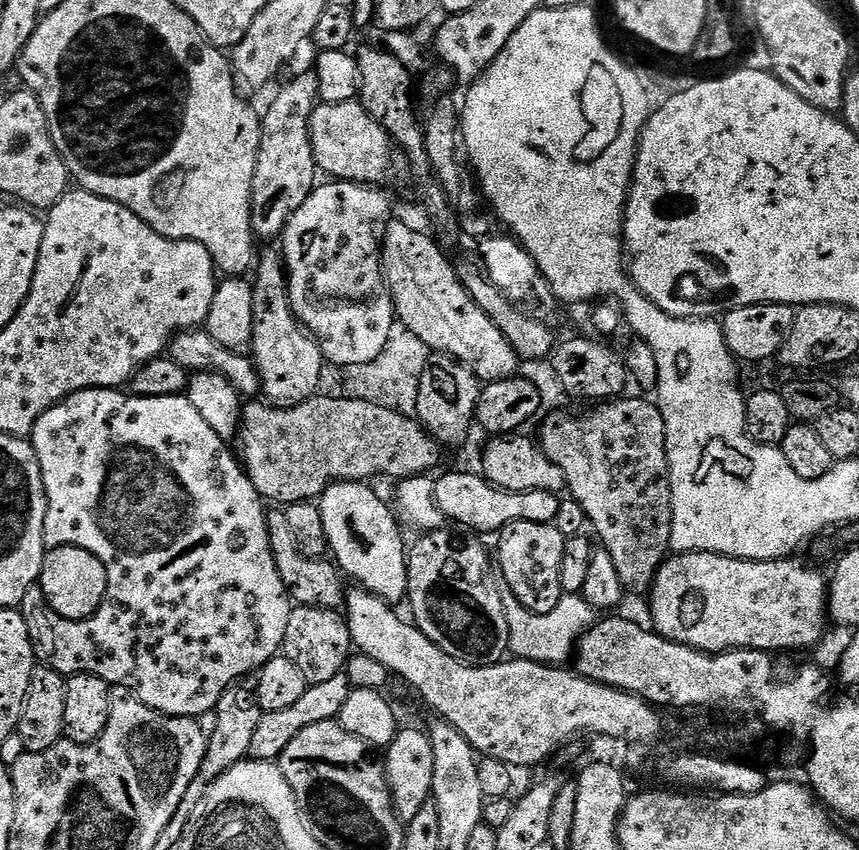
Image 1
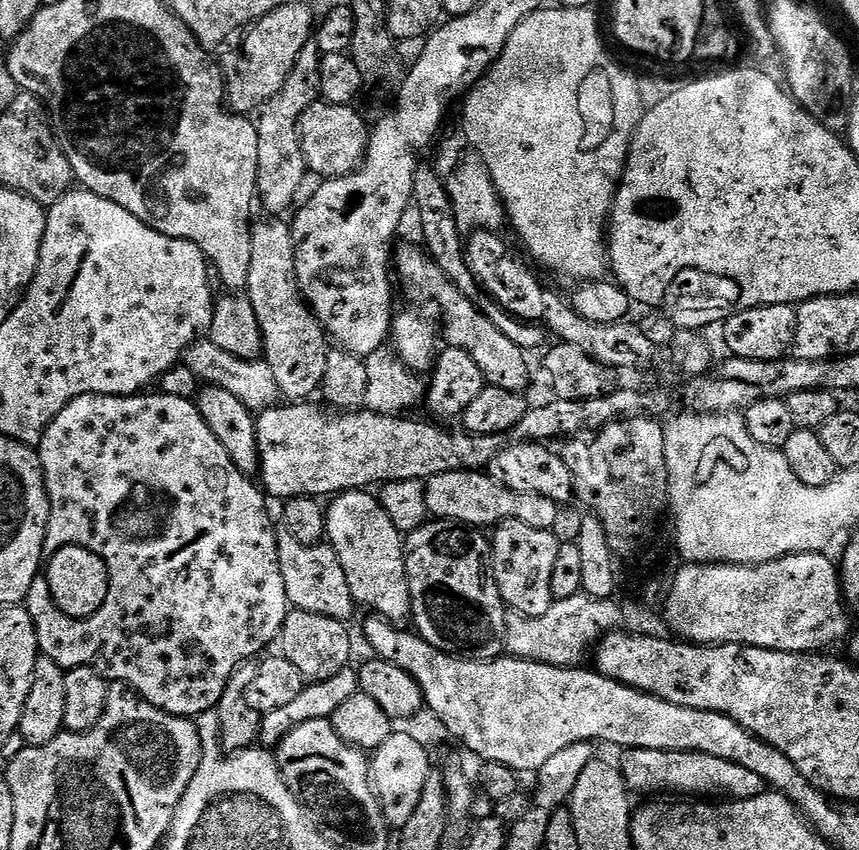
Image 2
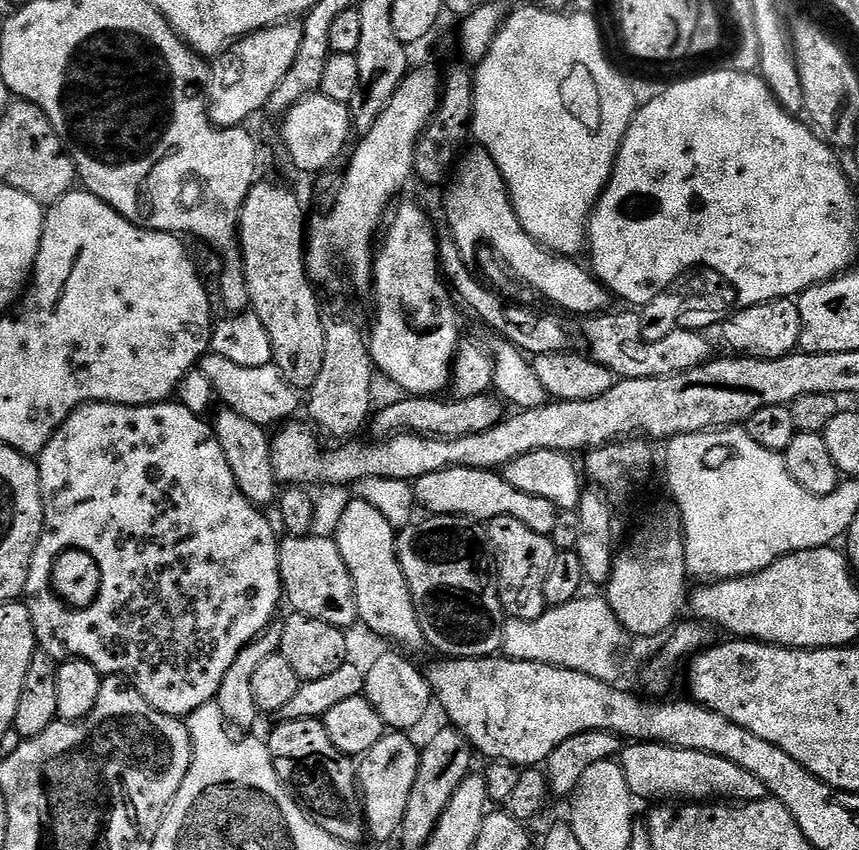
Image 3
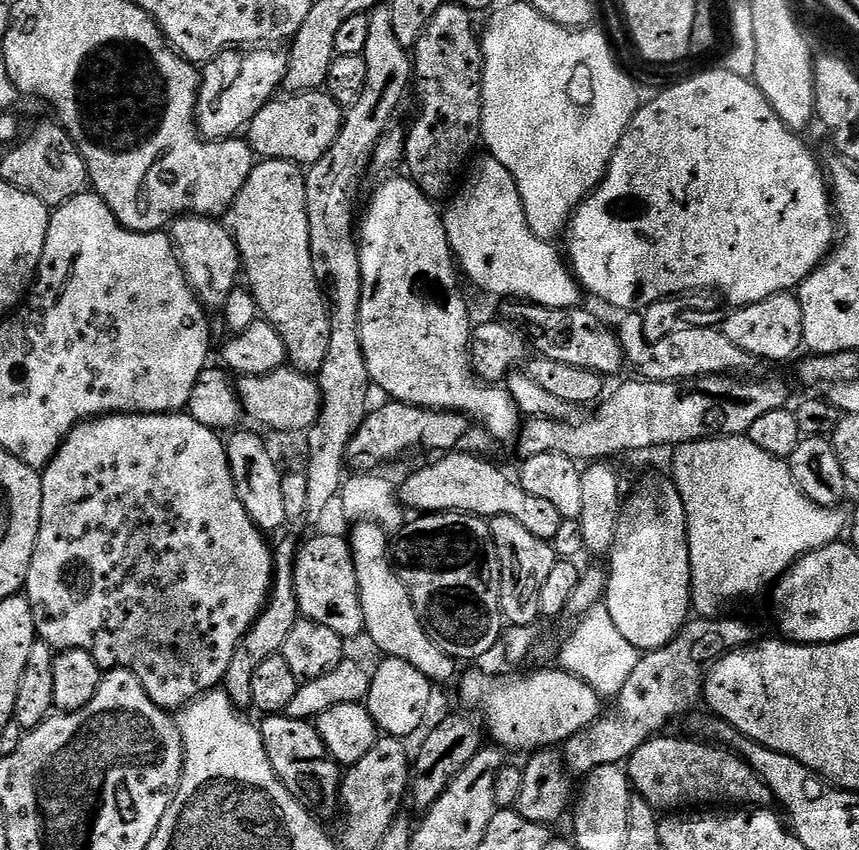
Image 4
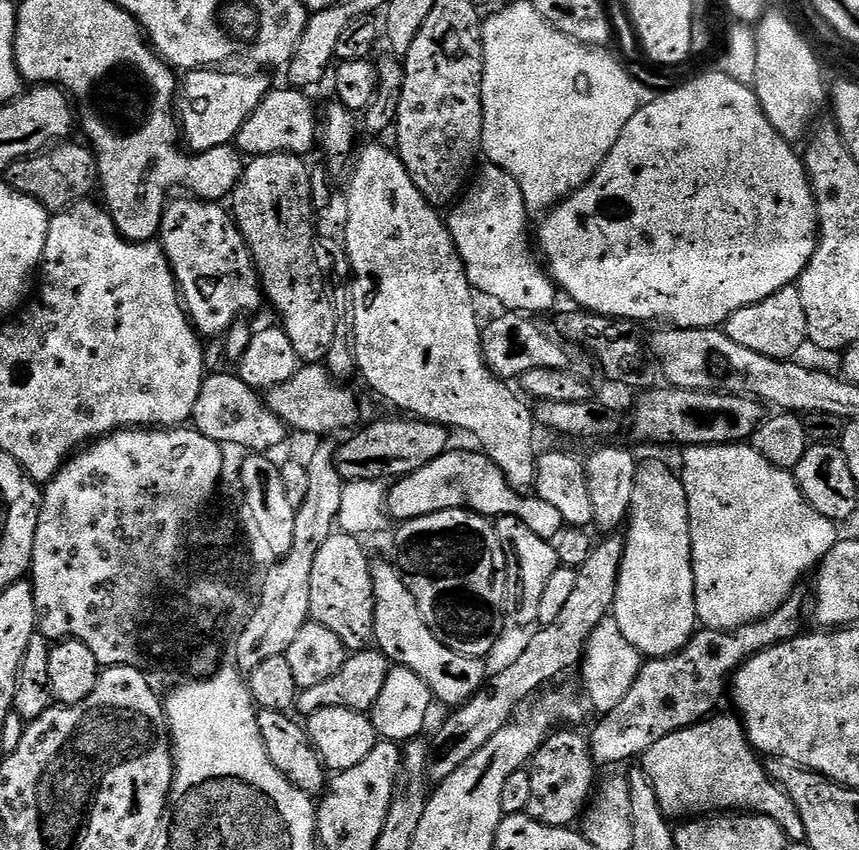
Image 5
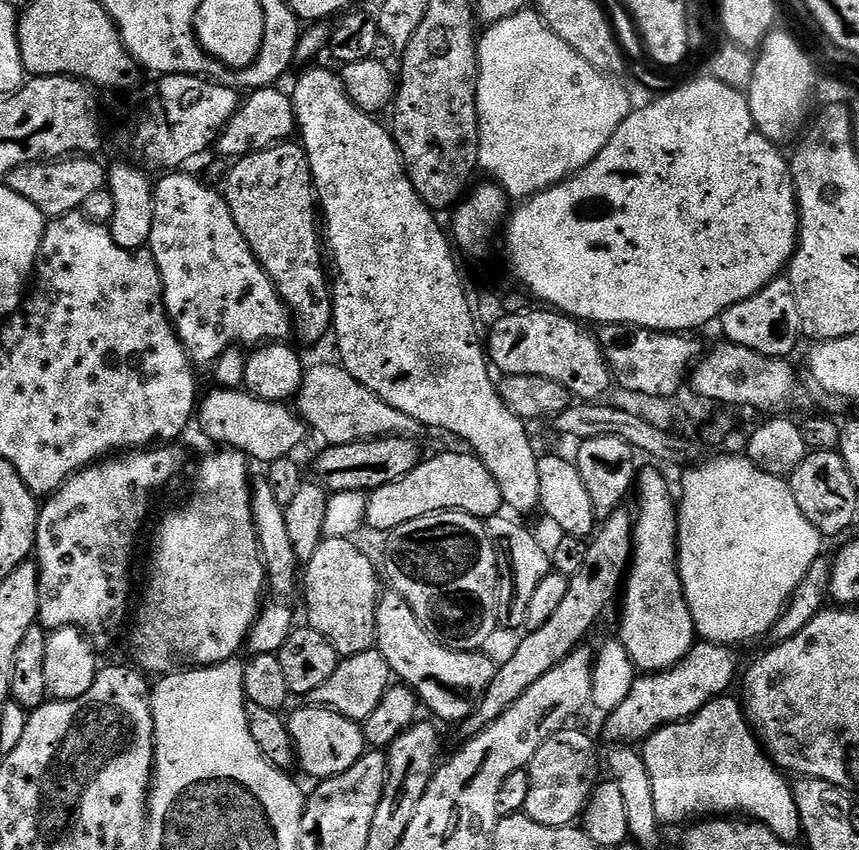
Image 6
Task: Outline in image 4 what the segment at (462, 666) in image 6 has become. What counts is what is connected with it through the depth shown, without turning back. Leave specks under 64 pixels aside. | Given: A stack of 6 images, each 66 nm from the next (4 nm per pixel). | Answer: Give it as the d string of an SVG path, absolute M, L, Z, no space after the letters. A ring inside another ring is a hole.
M360 522L350 535L354 570L358 574L360 587L360 601L362 602L362 618L364 619L364 632L366 636L376 643L376 648L384 656L402 658L402 662L410 662L414 670L422 670L426 678L433 685L448 684L457 679L457 661L442 651L430 638L424 629L420 615L416 613L414 602L400 581L400 573L394 567L390 555L390 536L379 524L373 522Z

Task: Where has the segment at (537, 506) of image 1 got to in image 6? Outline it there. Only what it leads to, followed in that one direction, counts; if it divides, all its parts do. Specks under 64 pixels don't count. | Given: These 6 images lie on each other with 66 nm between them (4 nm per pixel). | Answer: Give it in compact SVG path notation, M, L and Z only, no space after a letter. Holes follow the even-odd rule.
M471 451L440 452L437 456L421 459L420 465L410 474L398 478L398 482L390 482L386 486L376 488L370 494L367 511L367 527L377 528L380 534L392 532L398 526L406 526L406 522L414 522L414 518L426 518L435 512L465 512L471 516L487 518L497 515L504 508L504 498L500 484L494 480L494 474L486 470L484 461Z

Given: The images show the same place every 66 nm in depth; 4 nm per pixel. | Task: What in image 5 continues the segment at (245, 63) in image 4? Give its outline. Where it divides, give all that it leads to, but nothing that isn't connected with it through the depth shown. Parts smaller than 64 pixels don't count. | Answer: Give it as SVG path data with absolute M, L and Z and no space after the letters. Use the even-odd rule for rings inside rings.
M197 68L185 76L188 77L185 80L183 77L178 92L178 123L183 143L192 154L229 147L246 118L258 110L270 91L264 74L225 74L220 70Z

